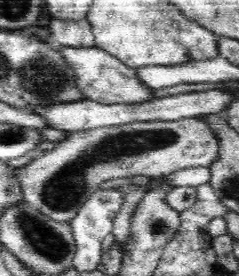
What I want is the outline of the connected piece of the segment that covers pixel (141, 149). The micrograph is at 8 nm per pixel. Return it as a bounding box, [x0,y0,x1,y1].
[16,117,218,223]

